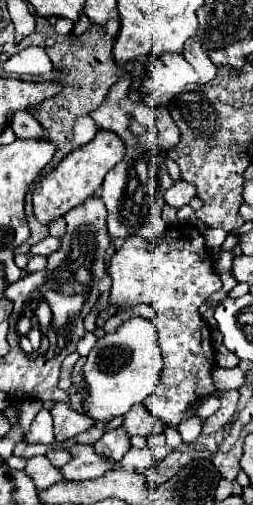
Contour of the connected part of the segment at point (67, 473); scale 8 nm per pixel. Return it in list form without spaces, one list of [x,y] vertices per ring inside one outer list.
[[[78,444],[78,446],[70,448],[70,456],[72,458],[60,468],[66,482],[92,480],[114,468],[114,464],[106,458],[100,458],[92,446]]]

